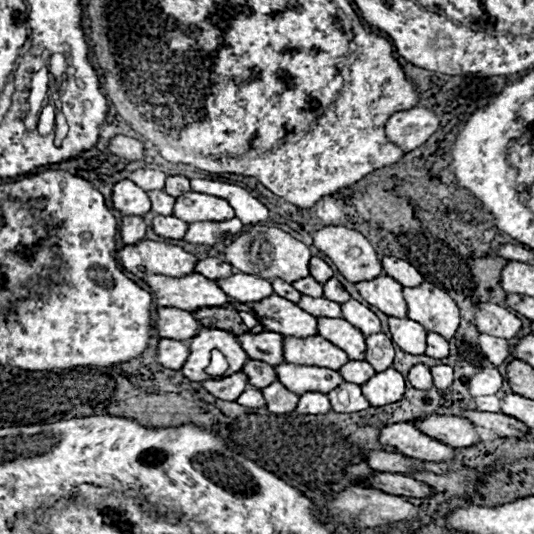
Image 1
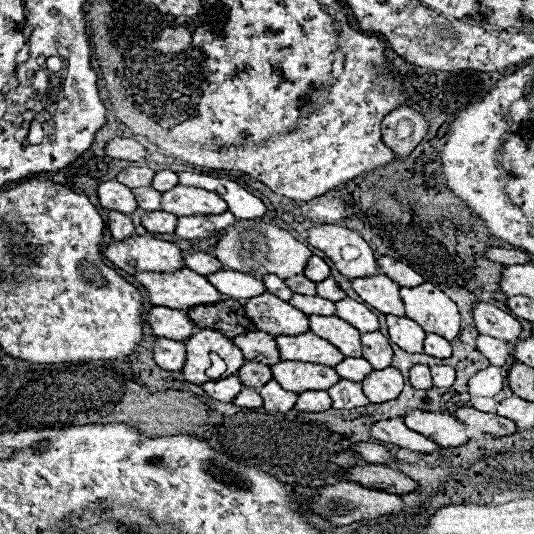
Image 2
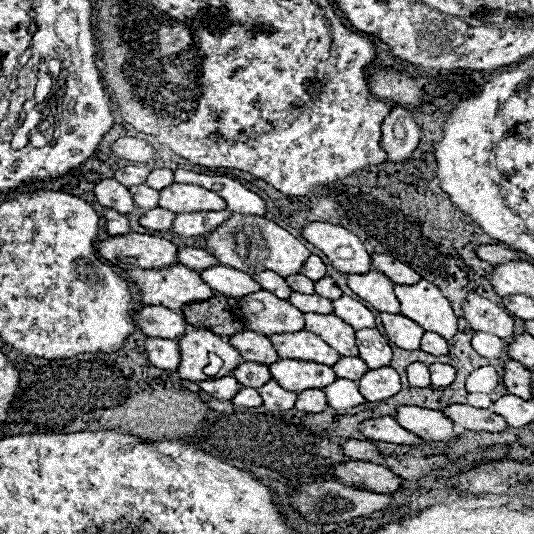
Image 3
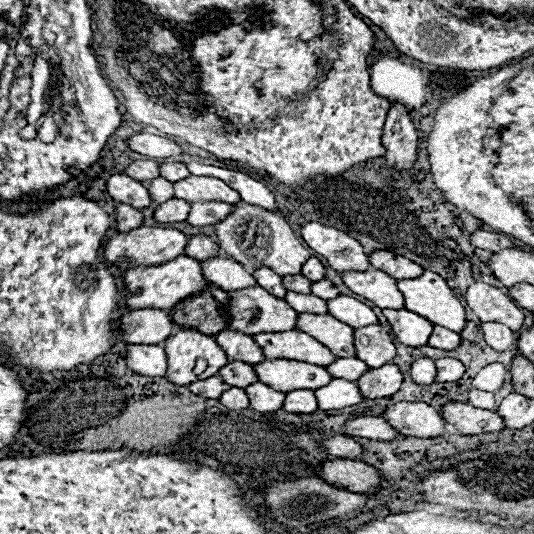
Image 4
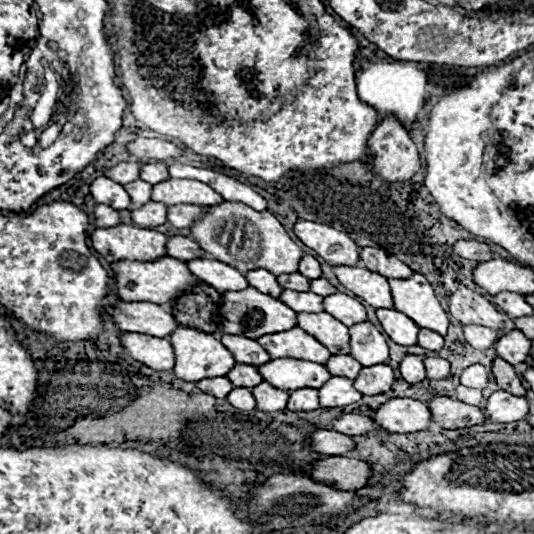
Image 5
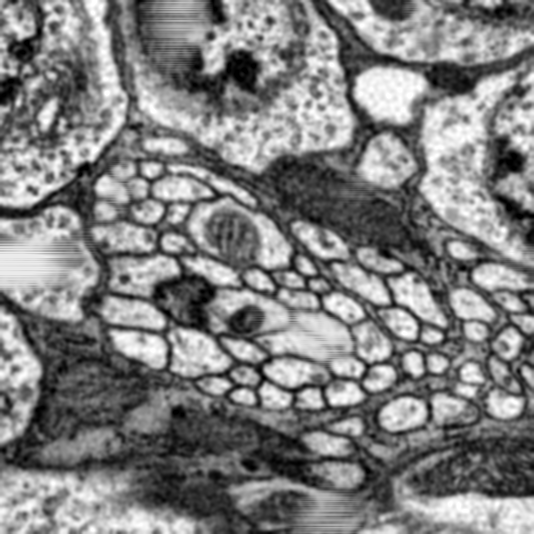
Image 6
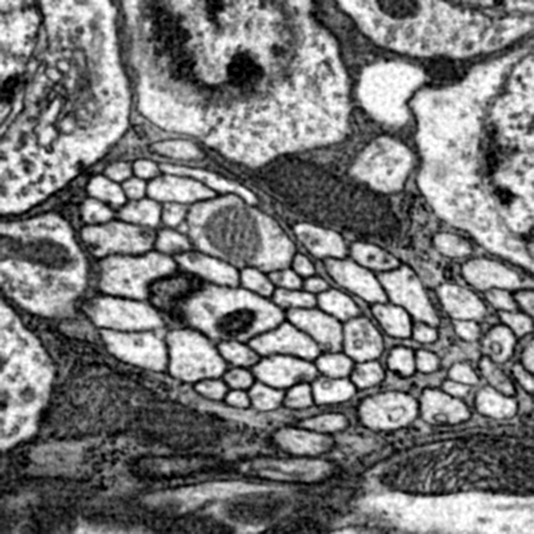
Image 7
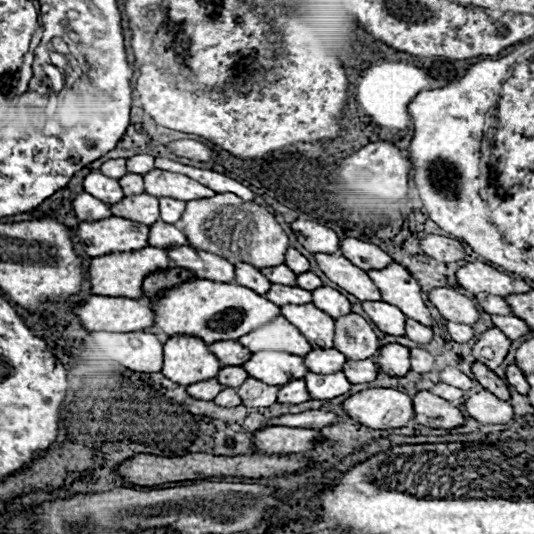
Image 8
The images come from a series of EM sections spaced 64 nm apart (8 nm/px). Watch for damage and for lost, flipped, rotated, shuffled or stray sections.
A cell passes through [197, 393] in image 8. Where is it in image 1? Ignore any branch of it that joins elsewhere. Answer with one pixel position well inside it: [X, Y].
[224, 388]

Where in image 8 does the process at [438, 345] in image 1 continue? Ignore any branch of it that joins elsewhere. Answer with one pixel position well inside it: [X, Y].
[420, 334]

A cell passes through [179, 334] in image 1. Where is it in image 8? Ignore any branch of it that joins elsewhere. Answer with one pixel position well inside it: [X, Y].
[115, 314]

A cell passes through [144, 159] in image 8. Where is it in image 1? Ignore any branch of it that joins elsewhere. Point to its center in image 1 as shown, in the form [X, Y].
[175, 186]

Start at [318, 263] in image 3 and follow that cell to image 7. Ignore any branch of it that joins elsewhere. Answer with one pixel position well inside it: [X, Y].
[302, 265]

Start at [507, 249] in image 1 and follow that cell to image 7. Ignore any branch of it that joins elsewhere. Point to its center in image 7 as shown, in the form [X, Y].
[452, 246]

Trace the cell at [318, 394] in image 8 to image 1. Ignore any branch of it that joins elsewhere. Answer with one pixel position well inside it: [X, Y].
[347, 398]

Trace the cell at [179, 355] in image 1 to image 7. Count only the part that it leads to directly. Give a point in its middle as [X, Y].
[145, 350]

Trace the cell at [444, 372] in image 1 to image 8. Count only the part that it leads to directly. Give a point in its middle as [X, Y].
[422, 361]

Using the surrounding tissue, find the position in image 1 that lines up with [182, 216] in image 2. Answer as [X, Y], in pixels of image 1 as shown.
[190, 219]

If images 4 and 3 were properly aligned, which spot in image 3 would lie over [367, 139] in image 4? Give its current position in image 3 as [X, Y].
[362, 144]

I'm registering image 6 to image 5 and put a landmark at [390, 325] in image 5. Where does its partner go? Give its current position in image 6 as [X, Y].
[394, 325]

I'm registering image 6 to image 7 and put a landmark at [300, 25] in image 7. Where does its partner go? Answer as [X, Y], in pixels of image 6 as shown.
[295, 23]

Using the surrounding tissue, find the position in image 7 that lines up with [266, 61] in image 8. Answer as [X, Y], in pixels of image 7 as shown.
[262, 57]

